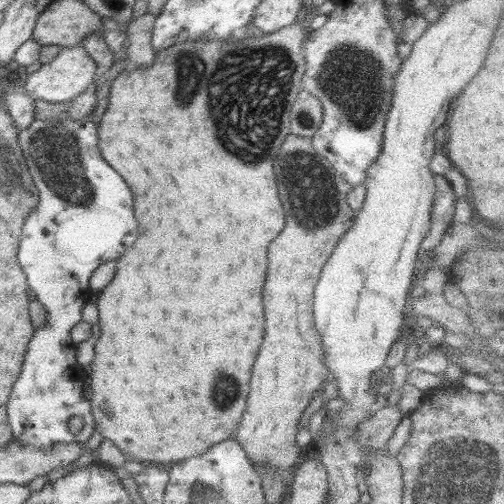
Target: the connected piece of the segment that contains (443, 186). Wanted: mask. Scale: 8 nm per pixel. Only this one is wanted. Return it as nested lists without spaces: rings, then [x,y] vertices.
[[[433,174],[437,188],[434,205],[431,212],[431,227],[427,237],[422,241],[421,248],[430,254],[438,243],[442,241],[449,223],[454,216],[455,203],[458,200],[454,189],[447,178],[441,174]]]

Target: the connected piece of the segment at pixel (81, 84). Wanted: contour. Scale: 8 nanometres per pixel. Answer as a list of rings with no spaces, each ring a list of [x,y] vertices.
[[[80,45],[61,48],[52,62],[43,64],[36,72],[28,75],[24,88],[30,98],[53,103],[66,102],[68,99],[82,94],[88,86],[94,84],[97,66],[92,57]]]

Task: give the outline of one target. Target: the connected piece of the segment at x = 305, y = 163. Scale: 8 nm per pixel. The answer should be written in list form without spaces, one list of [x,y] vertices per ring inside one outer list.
[[[288,134],[274,160],[278,196],[286,212],[286,228],[268,248],[268,274],[264,286],[264,312],[266,312],[266,334],[260,346],[258,358],[252,368],[248,406],[236,429],[236,441],[244,447],[251,465],[271,464],[288,485],[294,468],[302,460],[303,449],[296,444],[298,422],[310,400],[317,396],[331,374],[325,363],[325,348],[318,334],[313,318],[314,286],[318,284],[322,268],[333,254],[336,243],[354,224],[355,212],[348,204],[347,194],[353,189],[351,184],[330,164],[327,158],[314,150],[311,139]]]

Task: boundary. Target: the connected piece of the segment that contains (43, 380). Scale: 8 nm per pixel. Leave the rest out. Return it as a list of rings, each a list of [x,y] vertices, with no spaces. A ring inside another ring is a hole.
[[[92,114],[84,118],[67,118],[64,122],[35,118],[34,122],[26,130],[20,130],[18,135],[21,151],[24,152],[28,170],[40,196],[36,210],[28,214],[28,222],[24,222],[18,262],[28,278],[30,288],[34,290],[34,294],[38,294],[38,302],[42,302],[46,312],[46,324],[35,329],[32,342],[28,344],[22,374],[14,384],[14,394],[8,402],[8,422],[14,440],[37,449],[49,449],[58,443],[84,443],[94,432],[96,424],[91,413],[91,401],[83,395],[86,371],[76,360],[71,330],[82,321],[84,304],[90,303],[90,297],[94,294],[89,286],[94,270],[104,262],[120,258],[138,238],[132,192],[128,184],[120,178],[120,174],[116,174],[100,156],[98,129],[98,120]],[[72,416],[82,416],[83,427],[76,435],[68,429],[68,420]]]

